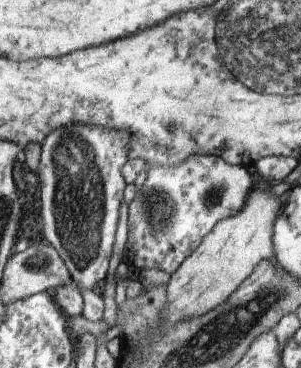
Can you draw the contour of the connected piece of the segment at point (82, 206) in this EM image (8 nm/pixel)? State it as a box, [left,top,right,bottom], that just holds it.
[36,125,130,289]

